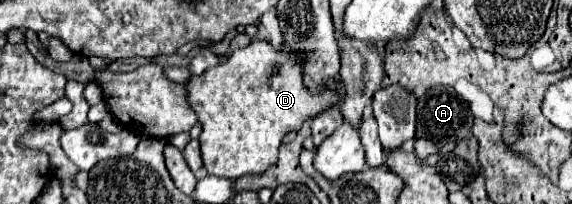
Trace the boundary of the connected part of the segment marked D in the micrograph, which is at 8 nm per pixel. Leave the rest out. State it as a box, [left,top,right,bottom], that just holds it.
[184,39,336,179]

